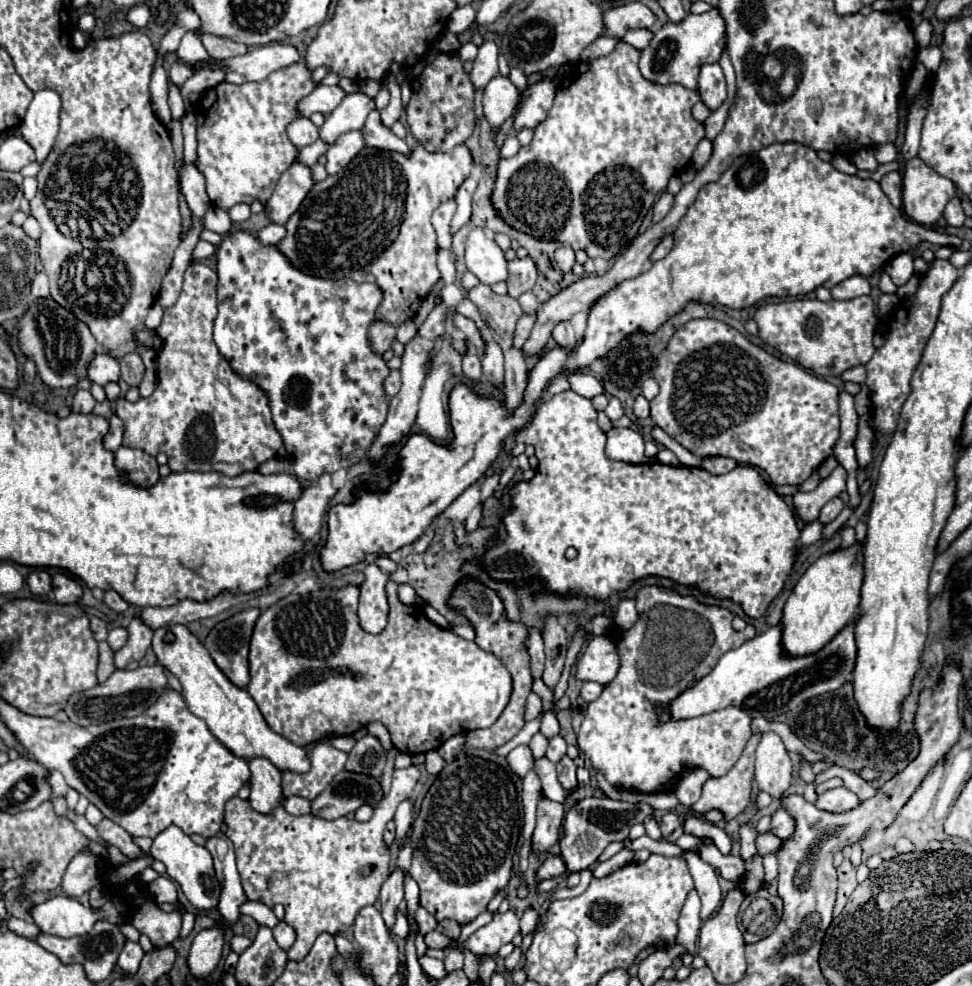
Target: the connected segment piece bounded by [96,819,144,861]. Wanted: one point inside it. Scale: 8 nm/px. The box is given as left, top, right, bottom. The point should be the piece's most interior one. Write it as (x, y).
(112, 834)

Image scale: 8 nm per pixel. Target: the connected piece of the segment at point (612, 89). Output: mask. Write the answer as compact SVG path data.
M620 41L616 45L616 49L606 55L606 57L600 57L600 59L594 59L594 61L582 61L582 63L576 63L572 73L568 73L560 85L558 85L558 91L556 91L556 99L554 99L554 105L546 117L544 123L540 123L534 131L534 139L528 147L522 147L514 157L510 159L500 159L498 163L498 173L496 173L496 181L494 181L494 189L492 189L492 195L490 195L490 203L494 207L494 211L498 213L498 217L508 223L510 227L514 227L516 231L522 231L522 233L528 233L536 239L542 239L542 241L558 241L562 245L570 245L574 251L578 249L584 249L588 253L588 257L604 257L604 259L614 259L618 253L622 253L628 243L636 237L638 229L640 229L640 223L644 219L644 215L648 213L648 209L654 205L654 201L658 199L660 193L666 191L666 185L668 185L668 179L672 175L676 175L678 171L682 171L684 167L690 165L690 159L692 159L692 151L694 147L698 145L700 139L704 139L704 125L698 123L694 117L692 117L692 105L696 101L700 101L698 93L696 91L690 91L682 85L658 85L658 83L652 83L652 81L646 81L638 69L638 57L640 57L640 49Z

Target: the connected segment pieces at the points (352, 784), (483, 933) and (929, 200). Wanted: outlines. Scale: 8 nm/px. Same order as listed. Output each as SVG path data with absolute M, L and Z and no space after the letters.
M338 773L332 783L312 801L312 813L322 819L338 819L362 805L376 807L384 797L382 785L364 773Z
M512 911L506 913L494 913L494 919L474 931L466 941L450 941L448 947L458 947L458 949L468 949L478 957L490 957L496 955L496 951L514 939L514 935L520 931L518 927L518 917Z
M918 157L906 161L902 209L912 221L920 225L934 225L952 197L956 197L956 187L950 179L938 175Z

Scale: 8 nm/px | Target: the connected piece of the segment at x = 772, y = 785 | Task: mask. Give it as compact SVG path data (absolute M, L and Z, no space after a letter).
M762 733L762 739L756 747L756 783L760 791L766 791L770 797L780 799L790 787L792 779L792 761L782 739L776 733Z

